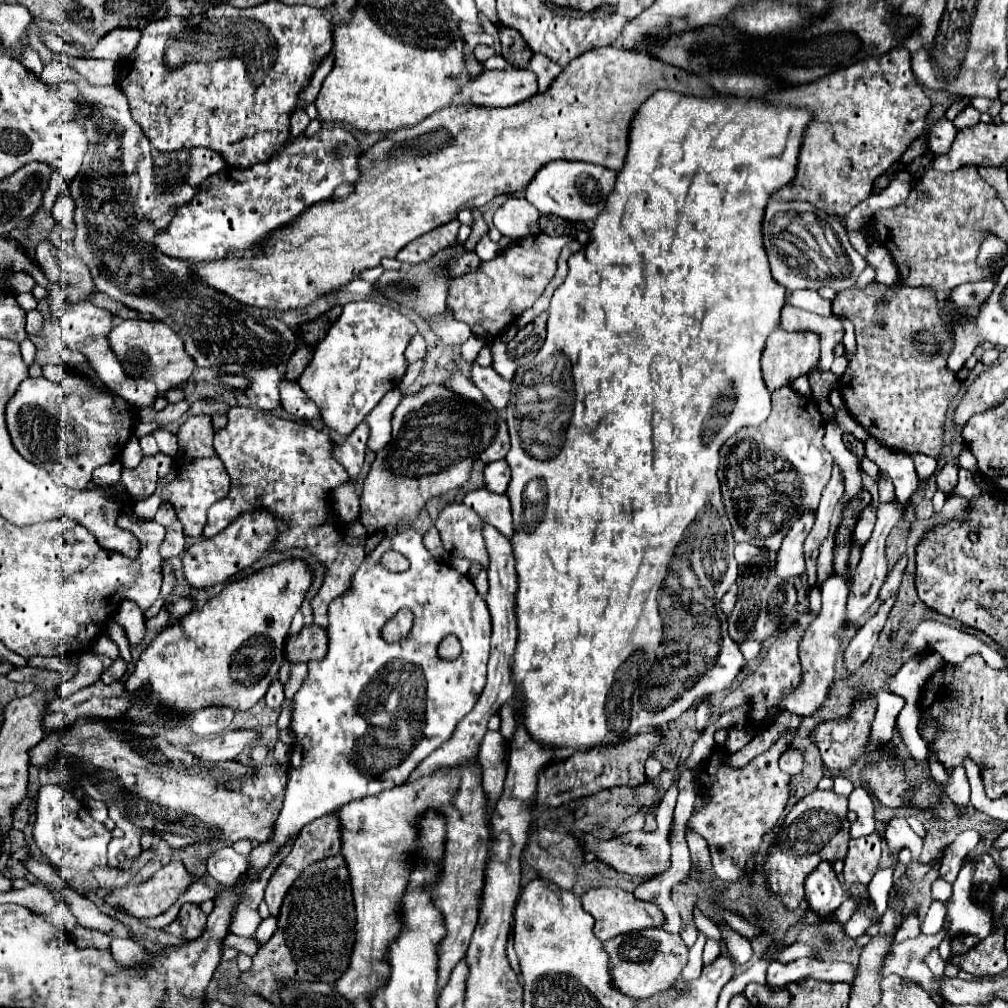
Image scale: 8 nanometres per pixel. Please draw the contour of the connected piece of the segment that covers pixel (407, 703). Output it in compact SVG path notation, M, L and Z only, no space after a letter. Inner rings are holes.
M413 528L387 536L371 554L367 554L363 564L351 576L349 590L329 604L327 632L329 652L325 660L309 662L309 676L295 694L291 716L295 744L291 750L285 802L275 822L275 840L271 840L271 846L255 846L249 854L253 872L259 870L259 866L267 866L267 858L271 858L271 854L275 854L275 850L283 846L291 834L299 832L303 824L309 824L351 800L367 794L379 794L407 782L411 772L433 750L451 738L457 722L473 710L485 686L491 638L491 616L487 604L477 594L469 576L459 574L449 568L449 564L439 562L429 554L423 546L423 536ZM391 548L409 558L409 570L395 574L379 566L381 554ZM401 606L407 606L413 612L413 628L407 638L389 644L381 638L381 628ZM447 634L455 634L463 646L461 656L453 662L439 660L437 656L437 644ZM389 702L397 704L395 712L385 710L385 704Z

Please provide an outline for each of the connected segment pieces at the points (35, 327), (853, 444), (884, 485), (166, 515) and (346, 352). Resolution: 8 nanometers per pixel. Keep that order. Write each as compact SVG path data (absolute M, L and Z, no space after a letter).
M39 310L27 312L27 330L31 336L39 336L39 332L43 330L43 322L45 322L45 318Z
M843 434L843 440L847 442L847 448L857 456L857 460L861 462L861 458L865 456L865 442L863 440L857 440L853 438L851 434Z
M883 474L883 480L879 482L879 504L891 502L893 498L895 498L895 492L893 492L893 484L891 484L891 478Z
M164 503L157 511L154 520L162 524L164 527L168 527L177 520L177 514L171 504Z
M373 300L345 304L343 314L317 344L315 356L297 378L297 384L319 406L321 418L329 428L351 434L377 402L401 382L407 370L403 352L415 332L417 326L389 304Z

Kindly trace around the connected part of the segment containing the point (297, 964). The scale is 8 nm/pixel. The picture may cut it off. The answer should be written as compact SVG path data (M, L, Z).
M333 856L311 864L287 892L277 920L277 932L267 944L259 946L253 956L251 970L241 974L241 988L277 1004L277 980L283 978L327 982L333 986L349 966L351 946L355 940L355 908L343 858Z

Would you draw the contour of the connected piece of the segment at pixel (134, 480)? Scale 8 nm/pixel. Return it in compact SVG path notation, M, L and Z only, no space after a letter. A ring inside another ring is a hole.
M159 452L155 456L145 456L139 468L123 470L121 480L123 480L127 494L133 500L143 500L143 498L151 496L155 492L157 478L167 474L167 470L171 470L173 464L175 464L175 458Z

